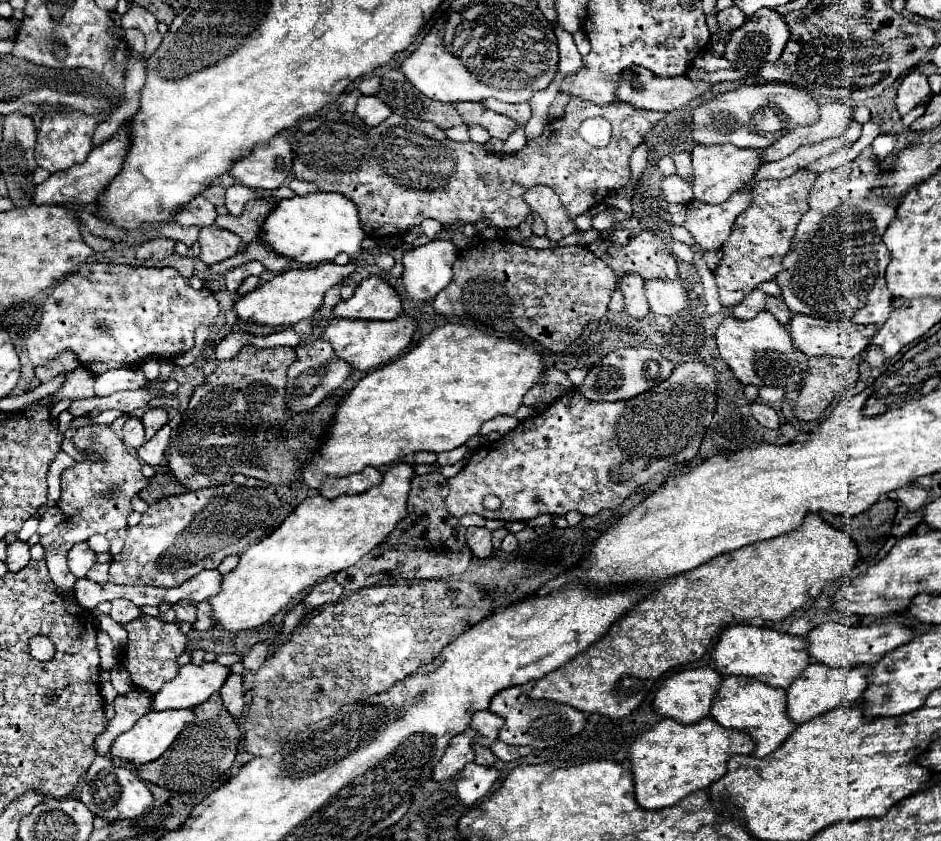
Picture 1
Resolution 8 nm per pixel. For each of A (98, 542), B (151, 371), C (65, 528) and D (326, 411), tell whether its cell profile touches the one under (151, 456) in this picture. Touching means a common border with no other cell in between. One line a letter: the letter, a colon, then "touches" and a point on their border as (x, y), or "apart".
A: apart
B: apart
C: touches (138, 458)
D: touches (166, 449)

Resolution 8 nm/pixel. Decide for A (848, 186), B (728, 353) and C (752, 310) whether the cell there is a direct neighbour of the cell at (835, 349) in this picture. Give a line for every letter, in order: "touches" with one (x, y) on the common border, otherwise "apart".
A: touches (836, 320)
B: touches (790, 337)
C: apart

